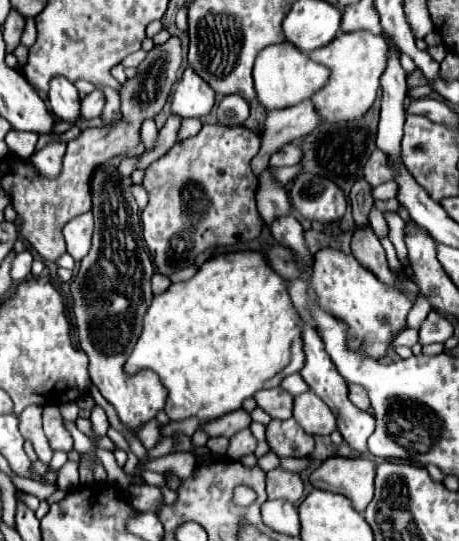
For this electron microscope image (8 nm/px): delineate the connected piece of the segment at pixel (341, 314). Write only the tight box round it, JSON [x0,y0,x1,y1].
[310,249,412,359]

